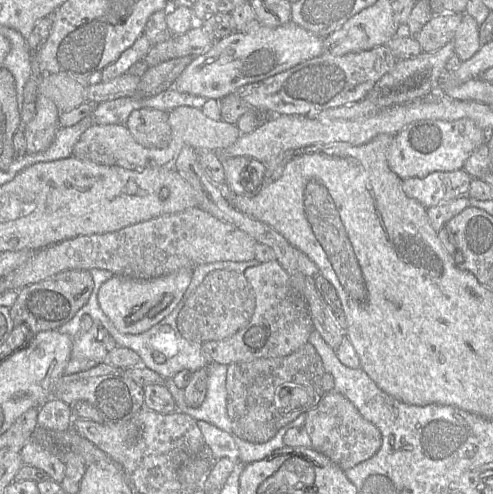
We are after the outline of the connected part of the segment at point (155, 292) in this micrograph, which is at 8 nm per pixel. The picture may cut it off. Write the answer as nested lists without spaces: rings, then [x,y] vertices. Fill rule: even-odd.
[[[192,268],[151,279],[113,276],[98,291],[100,308],[123,334],[141,334],[168,316],[185,294],[192,279]]]

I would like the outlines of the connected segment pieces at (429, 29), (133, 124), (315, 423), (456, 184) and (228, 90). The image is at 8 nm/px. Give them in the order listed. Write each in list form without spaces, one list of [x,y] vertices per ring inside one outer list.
[[[433,14],[431,19],[413,36],[423,52],[435,52],[453,40],[463,14]]]
[[[153,108],[135,109],[126,126],[135,141],[147,148],[165,148],[171,139],[168,112]]]
[[[335,391],[325,393],[319,403],[307,412],[304,427],[312,447],[343,471],[370,459],[382,444],[379,429],[364,419],[350,400]]]
[[[465,169],[432,172],[424,178],[407,178],[402,182],[404,193],[426,209],[467,195],[472,177]]]
[[[292,21],[275,28],[260,25],[256,30],[247,33],[235,31],[216,40],[208,52],[192,59],[173,87],[181,93],[222,100],[246,84],[274,76],[324,52],[324,38]]]

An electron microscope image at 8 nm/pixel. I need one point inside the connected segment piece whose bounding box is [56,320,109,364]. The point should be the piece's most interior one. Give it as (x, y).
(88, 344)

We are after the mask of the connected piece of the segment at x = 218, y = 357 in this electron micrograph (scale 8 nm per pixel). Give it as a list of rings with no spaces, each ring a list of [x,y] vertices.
[[[277,260],[247,268],[244,275],[255,294],[254,314],[234,335],[202,344],[207,363],[230,365],[258,358],[284,357],[307,343],[314,328],[304,297],[292,287],[290,275]]]

